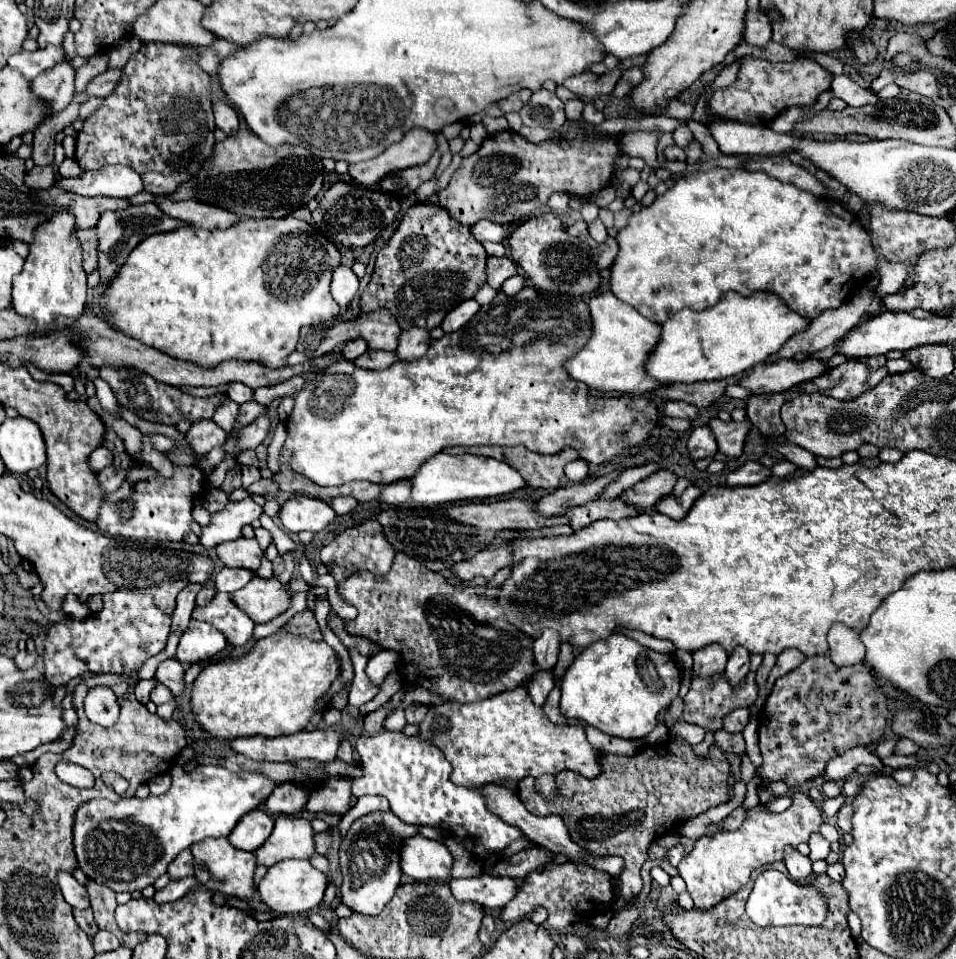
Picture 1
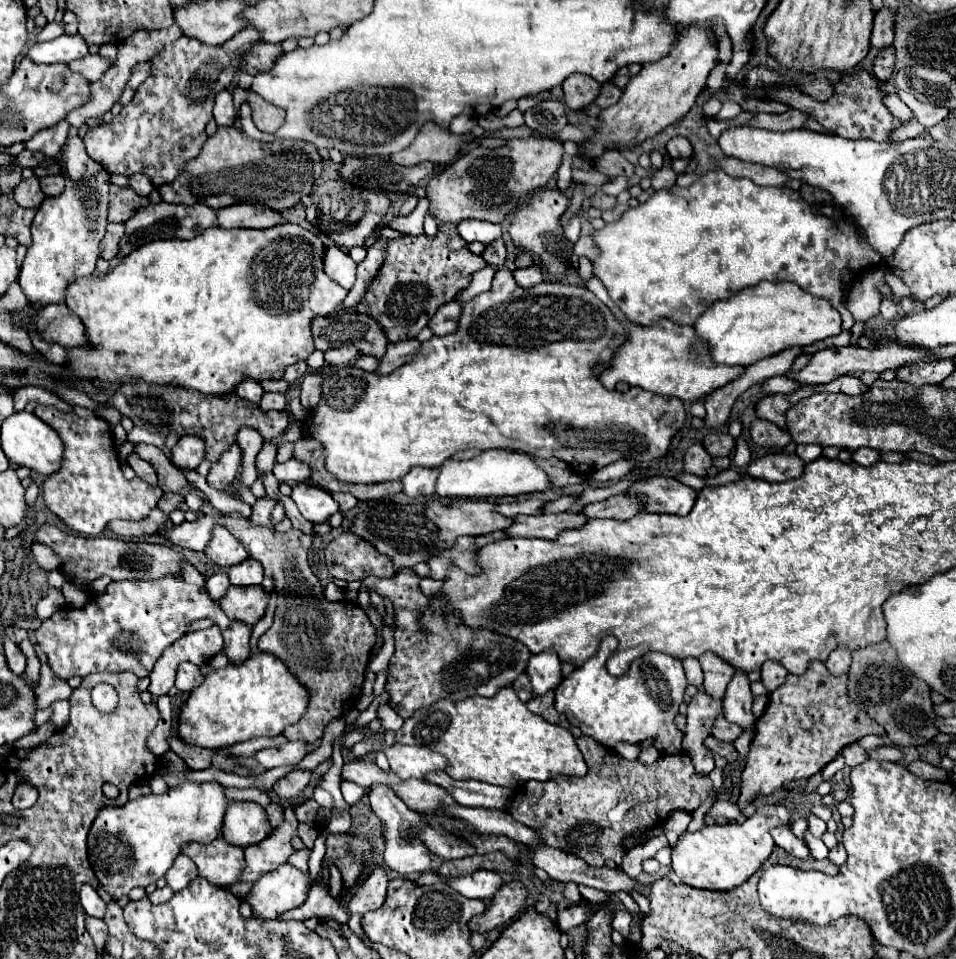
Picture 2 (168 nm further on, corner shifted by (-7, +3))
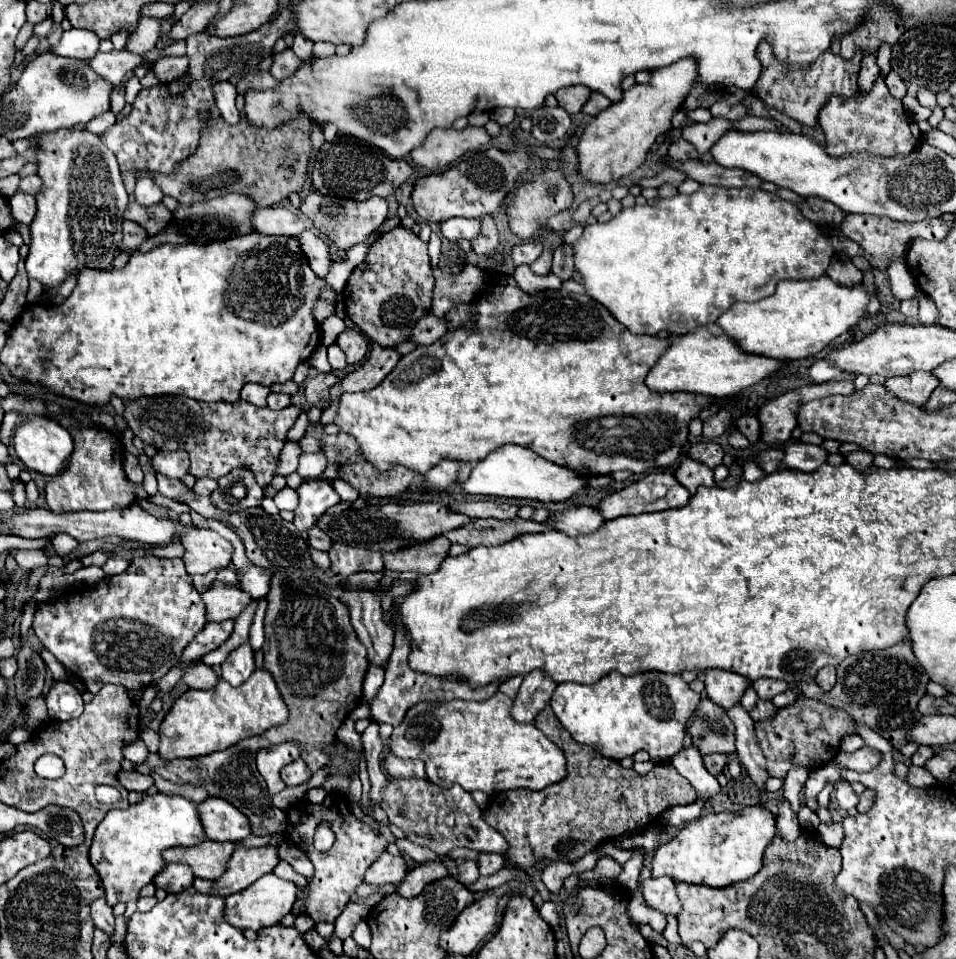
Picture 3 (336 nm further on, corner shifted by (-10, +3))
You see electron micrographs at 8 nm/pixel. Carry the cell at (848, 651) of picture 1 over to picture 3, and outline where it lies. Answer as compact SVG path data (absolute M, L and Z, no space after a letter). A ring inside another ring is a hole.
M826 666L826 668L822 668L822 670L818 670L818 674L816 674L816 684L824 690L824 692L830 692L832 688L834 688L834 684L836 684L836 668L834 666Z

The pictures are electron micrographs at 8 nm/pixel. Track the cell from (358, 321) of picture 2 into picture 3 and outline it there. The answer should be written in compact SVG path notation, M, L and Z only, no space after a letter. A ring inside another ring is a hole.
M346 330L338 336L336 344L342 348L342 352L346 354L348 364L360 364L362 358L366 356L366 352L370 350L370 342L366 342L366 338L356 332L356 330Z

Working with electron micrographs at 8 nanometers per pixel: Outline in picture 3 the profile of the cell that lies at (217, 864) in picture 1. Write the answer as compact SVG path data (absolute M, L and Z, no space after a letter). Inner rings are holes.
M204 840L202 844L188 846L188 848L168 848L162 852L162 858L166 862L188 864L196 878L214 880L222 876L222 870L226 870L232 852L234 852L234 844L230 842Z

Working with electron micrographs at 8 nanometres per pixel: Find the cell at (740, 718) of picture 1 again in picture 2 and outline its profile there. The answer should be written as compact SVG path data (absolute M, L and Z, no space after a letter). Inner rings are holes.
M719 716L719 720L715 722L715 728L713 728L713 736L719 738L721 742L733 742L739 738L739 734L743 732L741 726L733 724L733 722L727 722L725 718Z

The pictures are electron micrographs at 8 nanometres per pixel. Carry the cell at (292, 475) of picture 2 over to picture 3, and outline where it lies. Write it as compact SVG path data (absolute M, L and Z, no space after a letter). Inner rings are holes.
M322 452L316 454L302 454L300 456L300 466L298 466L298 474L302 478L320 478L326 470L326 456Z

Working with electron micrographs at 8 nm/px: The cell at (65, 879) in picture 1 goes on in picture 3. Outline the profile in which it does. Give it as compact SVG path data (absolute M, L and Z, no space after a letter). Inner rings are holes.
M104 898L94 900L94 904L92 904L92 920L94 920L96 928L106 932L110 938L114 936L114 914L112 914L112 908L106 904Z

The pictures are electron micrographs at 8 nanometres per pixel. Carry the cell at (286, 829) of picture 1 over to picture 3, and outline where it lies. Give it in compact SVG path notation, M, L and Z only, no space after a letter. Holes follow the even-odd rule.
M270 846L262 848L236 848L232 858L228 860L226 872L212 882L210 894L226 898L230 894L236 894L260 876L272 872L272 868L278 864L278 850Z

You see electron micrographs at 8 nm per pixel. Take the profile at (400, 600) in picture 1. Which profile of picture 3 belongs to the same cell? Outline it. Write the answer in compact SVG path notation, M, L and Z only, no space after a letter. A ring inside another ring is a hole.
M396 622L396 642L394 642L394 652L388 660L388 666L386 666L386 680L384 684L380 686L378 694L368 702L370 706L370 718L376 720L376 722L386 722L386 724L392 724L392 726L398 726L402 722L402 716L406 714L406 708L410 708L410 704L416 704L416 702L422 702L422 700L432 700L432 702L448 702L448 700L486 700L490 698L500 682L492 682L488 686L482 686L482 688L468 688L468 682L462 680L462 678L456 678L456 676L448 676L448 678L434 678L434 676L428 676L428 674L416 674L410 670L408 666L408 654L410 654L410 646L408 646L408 636L404 632L404 628L400 626L400 622Z

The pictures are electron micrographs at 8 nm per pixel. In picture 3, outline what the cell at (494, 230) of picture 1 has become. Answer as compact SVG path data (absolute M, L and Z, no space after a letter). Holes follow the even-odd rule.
M450 218L440 222L440 234L448 240L458 240L458 238L472 240L480 234L480 222L478 219Z

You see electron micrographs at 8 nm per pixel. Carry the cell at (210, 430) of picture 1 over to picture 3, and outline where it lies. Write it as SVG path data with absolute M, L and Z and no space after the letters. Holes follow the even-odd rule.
M158 452L150 460L150 468L168 476L168 478L184 478L190 468L190 460L186 452Z

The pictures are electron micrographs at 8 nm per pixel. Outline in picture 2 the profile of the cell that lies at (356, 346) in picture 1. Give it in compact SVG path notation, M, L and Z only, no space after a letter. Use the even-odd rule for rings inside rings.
M349 344L349 346L339 346L339 348L333 348L333 350L327 350L325 362L331 364L331 366L347 366L357 356L359 356L359 350L353 344Z

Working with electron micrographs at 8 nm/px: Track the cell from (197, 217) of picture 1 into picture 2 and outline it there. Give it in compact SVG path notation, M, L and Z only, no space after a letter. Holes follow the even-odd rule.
M233 204L225 208L217 208L215 214L221 228L269 228L285 222L279 212L263 206L249 206L249 204Z

